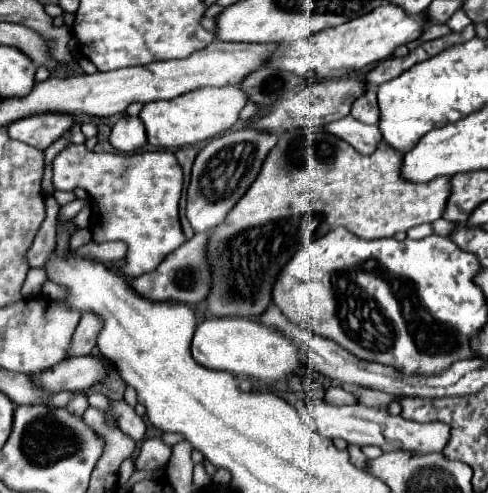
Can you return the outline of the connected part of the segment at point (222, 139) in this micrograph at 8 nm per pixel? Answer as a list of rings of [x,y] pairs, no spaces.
[[[243,128],[237,132],[227,132],[223,136],[217,136],[199,150],[193,162],[191,184],[187,188],[187,220],[195,232],[209,232],[219,222],[223,222],[227,212],[253,184],[265,156],[275,146],[275,142],[277,136],[273,134],[263,134],[253,128]]]

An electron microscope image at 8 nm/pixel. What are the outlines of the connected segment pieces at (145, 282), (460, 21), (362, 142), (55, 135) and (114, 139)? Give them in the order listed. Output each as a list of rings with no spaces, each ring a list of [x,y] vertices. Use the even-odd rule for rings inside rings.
[[[195,234],[191,240],[187,240],[183,246],[179,246],[175,252],[171,252],[159,268],[155,268],[149,274],[137,276],[129,282],[129,286],[143,298],[149,298],[151,302],[183,302],[183,304],[197,304],[203,300],[203,294],[207,294],[207,282],[209,280],[209,270],[207,270],[207,260],[203,258],[203,250],[207,244],[207,234]]]
[[[463,6],[449,18],[449,22],[447,22],[447,26],[453,30],[453,32],[461,32],[465,26],[469,26],[471,24],[471,20],[469,20],[469,16],[465,14],[465,10],[463,10]]]
[[[345,116],[341,120],[331,122],[325,130],[339,136],[339,138],[343,138],[345,142],[349,142],[361,154],[371,154],[383,142],[377,126],[363,124],[355,118],[351,118],[351,116]]]
[[[39,114],[17,120],[9,124],[9,136],[13,140],[25,142],[37,150],[45,150],[49,144],[59,140],[73,124],[73,118],[67,114]]]
[[[123,114],[111,130],[111,144],[121,150],[121,152],[133,152],[141,148],[147,138],[145,138],[145,126],[137,116],[127,116]]]

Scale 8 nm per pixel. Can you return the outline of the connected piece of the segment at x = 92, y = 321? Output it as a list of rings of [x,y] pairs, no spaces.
[[[85,312],[73,334],[71,356],[91,354],[91,350],[97,346],[97,334],[101,332],[101,328],[103,328],[103,318],[99,318],[93,312]]]

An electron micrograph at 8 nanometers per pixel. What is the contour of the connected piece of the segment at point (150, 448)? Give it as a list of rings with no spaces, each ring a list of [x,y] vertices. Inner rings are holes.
[[[149,438],[141,446],[135,469],[155,470],[165,466],[171,458],[171,446],[167,446],[161,438]]]

